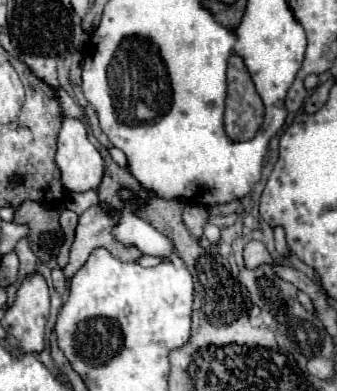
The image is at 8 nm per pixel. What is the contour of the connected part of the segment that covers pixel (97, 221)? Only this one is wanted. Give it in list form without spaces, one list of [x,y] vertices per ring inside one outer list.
[[[98,206],[88,208],[78,222],[76,228],[76,238],[70,250],[70,262],[64,268],[64,276],[70,278],[90,256],[90,252],[94,248],[106,248],[110,250],[116,258],[124,260],[124,262],[132,262],[136,258],[140,258],[142,252],[138,252],[138,248],[122,248],[122,244],[118,244],[118,240],[114,240],[114,224],[118,224],[118,218],[114,214],[108,214],[104,210],[100,210],[100,216],[104,214],[104,218],[98,218]]]

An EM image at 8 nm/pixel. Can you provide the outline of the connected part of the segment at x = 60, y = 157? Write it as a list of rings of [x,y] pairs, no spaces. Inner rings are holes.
[[[64,118],[58,134],[56,164],[62,172],[62,184],[68,192],[96,190],[106,170],[104,158],[88,140],[86,126],[74,118]]]

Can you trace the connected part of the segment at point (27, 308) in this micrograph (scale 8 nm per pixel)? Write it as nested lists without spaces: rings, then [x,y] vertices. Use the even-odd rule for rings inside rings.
[[[34,272],[22,280],[12,306],[6,308],[2,326],[20,342],[24,352],[38,354],[44,350],[44,328],[48,314],[48,284],[40,272]]]

